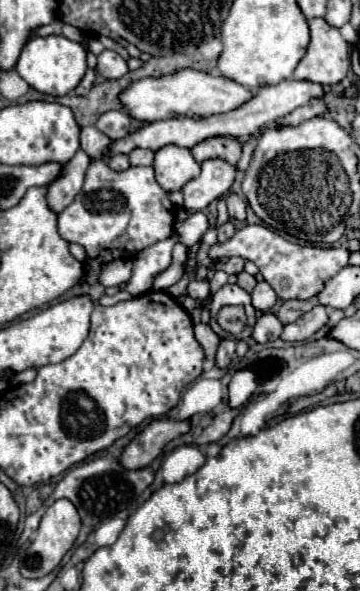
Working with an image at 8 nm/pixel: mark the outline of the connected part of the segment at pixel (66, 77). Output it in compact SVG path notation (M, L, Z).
M34 36L30 38L16 62L16 72L38 92L50 96L64 96L72 92L86 72L86 50L78 42L72 42L64 36Z

